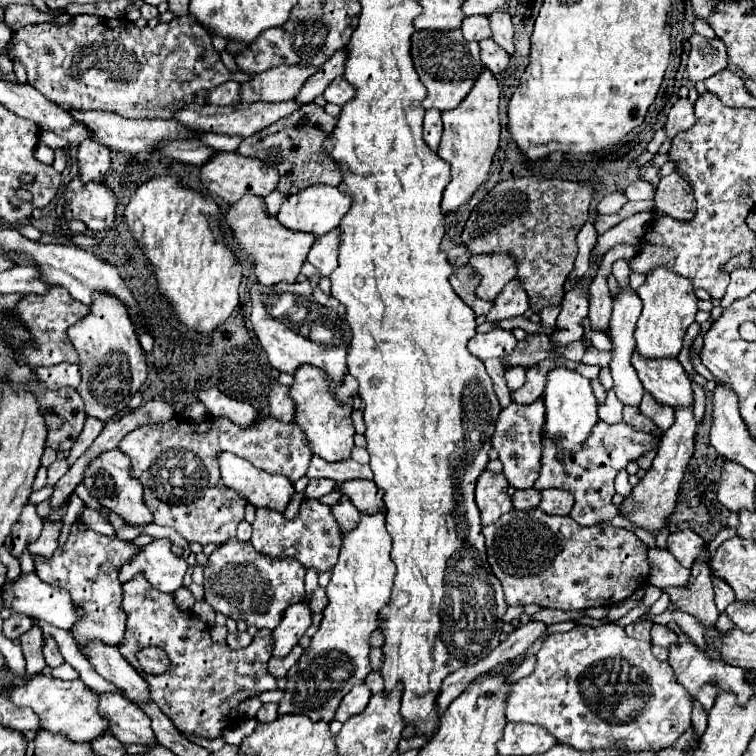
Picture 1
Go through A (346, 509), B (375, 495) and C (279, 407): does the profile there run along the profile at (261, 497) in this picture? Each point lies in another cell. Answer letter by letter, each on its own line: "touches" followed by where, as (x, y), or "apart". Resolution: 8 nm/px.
A: apart
B: apart
C: apart

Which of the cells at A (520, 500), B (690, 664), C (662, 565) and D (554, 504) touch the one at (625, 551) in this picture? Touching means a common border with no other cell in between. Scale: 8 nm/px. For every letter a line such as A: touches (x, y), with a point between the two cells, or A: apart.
A: touches (525, 509)
B: apart
C: touches (649, 565)
D: touches (552, 514)

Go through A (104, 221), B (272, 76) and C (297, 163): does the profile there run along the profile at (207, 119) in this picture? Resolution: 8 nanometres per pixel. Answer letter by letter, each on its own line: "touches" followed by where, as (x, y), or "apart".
A: apart
B: touches (268, 102)
C: touches (274, 121)

